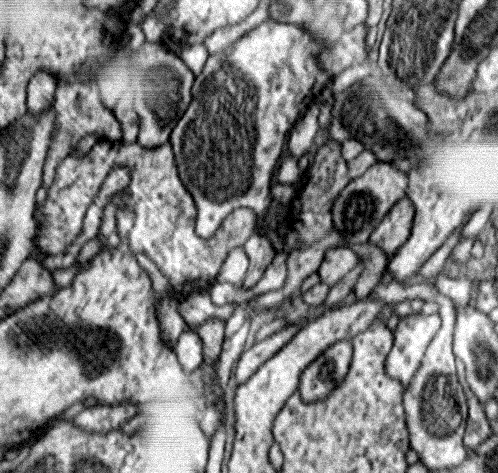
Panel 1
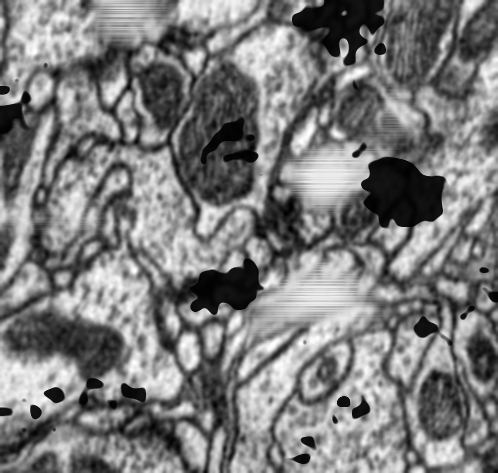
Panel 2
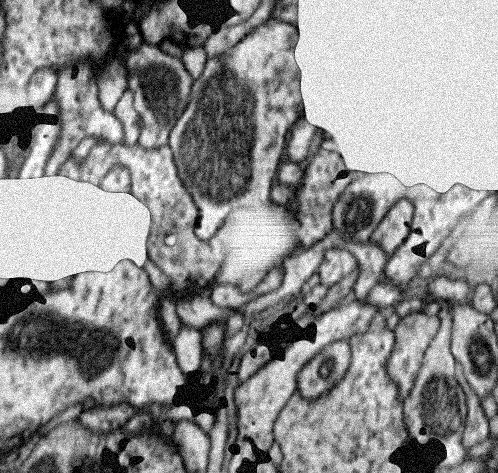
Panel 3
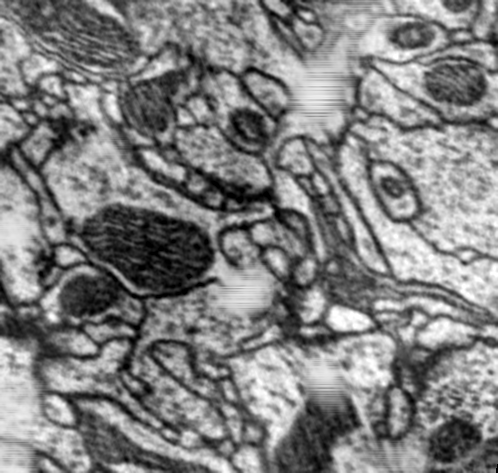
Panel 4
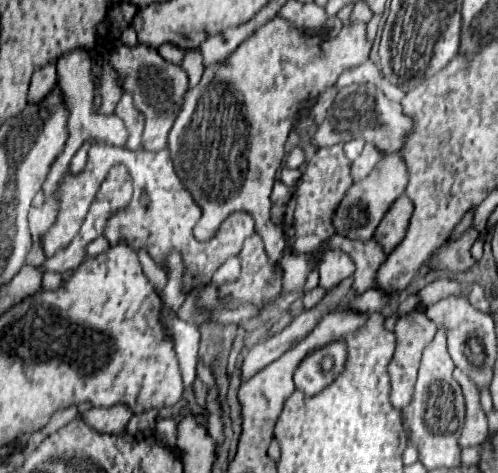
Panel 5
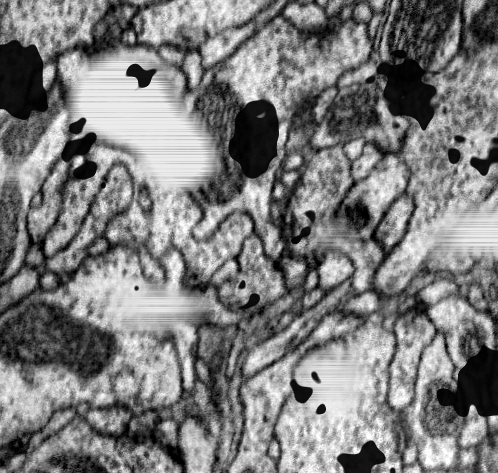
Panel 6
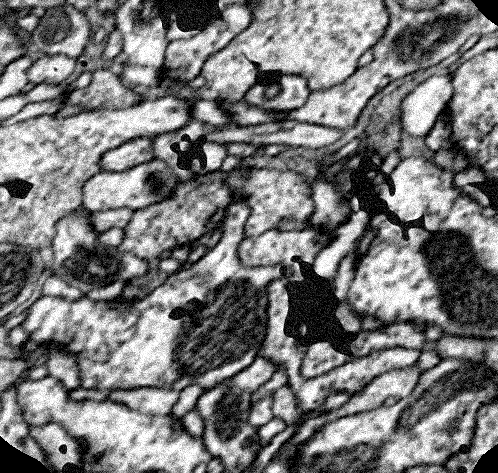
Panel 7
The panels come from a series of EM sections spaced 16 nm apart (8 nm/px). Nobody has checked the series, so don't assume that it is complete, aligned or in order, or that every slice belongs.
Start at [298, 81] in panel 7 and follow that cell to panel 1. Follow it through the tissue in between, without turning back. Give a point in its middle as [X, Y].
[327, 373]

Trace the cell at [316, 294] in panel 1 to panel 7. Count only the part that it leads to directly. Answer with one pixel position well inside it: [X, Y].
[239, 149]

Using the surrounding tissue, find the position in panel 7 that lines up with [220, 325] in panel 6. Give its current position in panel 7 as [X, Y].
[328, 187]

